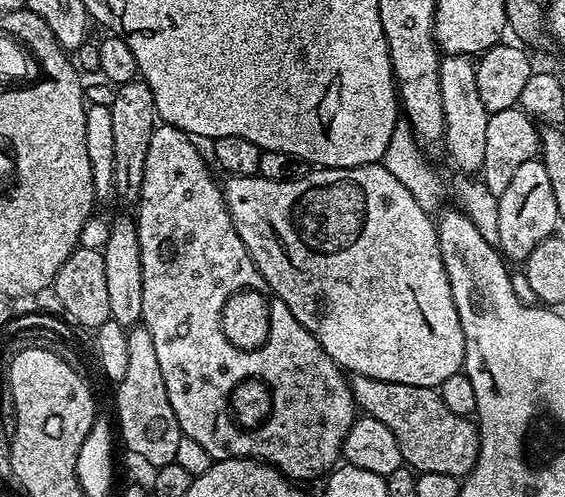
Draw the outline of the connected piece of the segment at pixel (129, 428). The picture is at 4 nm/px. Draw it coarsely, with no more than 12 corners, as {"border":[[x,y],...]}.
{"border":[[129,328],[118,436],[158,469],[182,433],[150,330]]}

